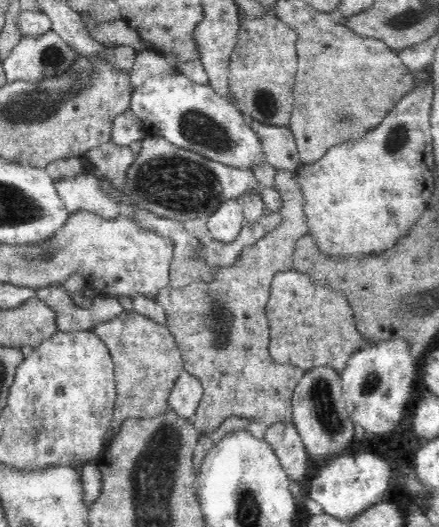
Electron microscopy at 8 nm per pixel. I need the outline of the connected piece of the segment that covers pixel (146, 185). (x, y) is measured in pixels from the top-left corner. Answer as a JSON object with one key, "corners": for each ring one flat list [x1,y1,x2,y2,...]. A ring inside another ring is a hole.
{"corners":[[146,135,142,140,140,153,126,171,126,187,122,191,118,191,113,183,106,180,93,163,86,162,84,165,84,171,98,176,104,192,126,211,140,207,161,217,174,218,181,222,196,218,207,220,210,215,217,213,219,206,225,201,242,198,244,193,248,193,248,189,261,195,266,209,278,212,282,207,280,193,273,187,262,186,252,169,238,169,206,159,198,153,176,147,164,138]]}

